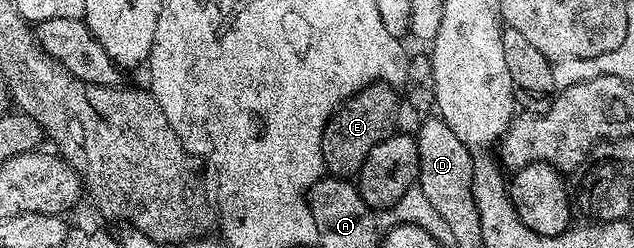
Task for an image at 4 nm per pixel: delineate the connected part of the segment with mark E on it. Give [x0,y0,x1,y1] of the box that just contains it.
[322,81,400,178]

